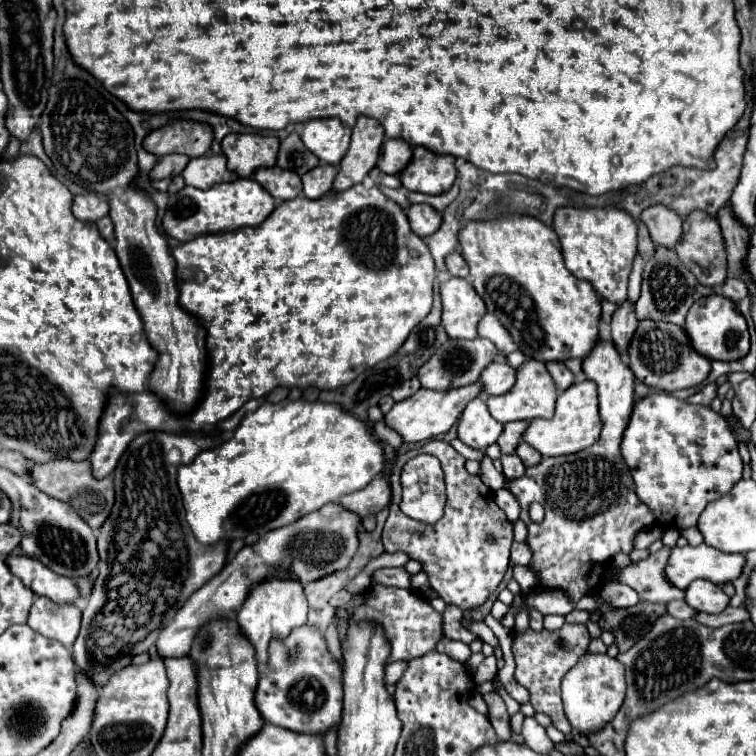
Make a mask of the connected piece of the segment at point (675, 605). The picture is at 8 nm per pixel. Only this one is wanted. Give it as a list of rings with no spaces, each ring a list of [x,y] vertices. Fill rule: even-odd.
[[[670,601],[666,605],[666,611],[676,619],[692,619],[696,615],[696,611],[686,601]]]

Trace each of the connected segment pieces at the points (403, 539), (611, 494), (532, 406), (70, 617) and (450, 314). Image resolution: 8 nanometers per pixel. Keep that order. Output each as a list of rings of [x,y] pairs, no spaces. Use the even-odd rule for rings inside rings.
[[[432,439],[432,443],[414,447],[398,455],[390,475],[394,501],[390,505],[390,515],[382,531],[382,541],[388,553],[402,551],[410,559],[420,561],[422,571],[428,575],[430,587],[438,593],[438,597],[444,603],[458,605],[460,609],[468,611],[482,605],[486,597],[490,597],[490,593],[494,593],[496,587],[500,585],[510,563],[510,545],[514,533],[512,523],[508,523],[504,511],[496,507],[494,491],[486,487],[482,479],[478,479],[478,475],[470,475],[464,463],[466,459],[456,449],[452,449],[450,443],[438,439]],[[420,453],[428,453],[440,459],[448,491],[444,515],[434,525],[414,521],[400,511],[400,467]]]
[[[602,337],[592,347],[590,355],[586,355],[586,359],[582,359],[582,369],[586,373],[586,379],[590,379],[598,385],[600,417],[604,423],[598,443],[594,443],[592,447],[588,447],[576,455],[544,457],[536,467],[528,467],[524,477],[510,483],[510,491],[518,497],[520,507],[522,507],[520,519],[528,525],[528,545],[534,551],[530,567],[538,577],[538,585],[546,587],[546,589],[560,589],[566,595],[570,595],[570,599],[574,599],[574,601],[584,597],[588,593],[588,589],[600,587],[604,583],[604,573],[606,573],[606,567],[610,565],[610,559],[620,551],[630,553],[634,549],[632,541],[634,541],[636,533],[642,527],[654,525],[654,521],[656,521],[654,513],[636,497],[630,467],[624,463],[622,453],[620,453],[622,433],[628,427],[628,421],[630,421],[630,415],[634,409],[634,381],[636,381],[636,377],[628,369],[628,365],[624,363],[624,359],[622,359],[620,351],[616,349],[616,345],[612,343],[612,339],[602,339]],[[534,501],[546,509],[546,517],[540,525],[532,523],[532,519],[528,517],[528,507]]]
[[[530,359],[516,369],[516,383],[508,393],[486,399],[490,415],[500,423],[510,423],[510,421],[520,421],[520,419],[530,421],[536,417],[552,419],[554,403],[556,403],[556,385],[554,385],[550,373],[546,371],[546,365],[538,359]]]
[[[36,597],[28,615],[28,625],[36,633],[56,639],[70,649],[80,631],[80,609],[76,605],[58,605],[50,599]]]
[[[450,277],[440,283],[442,295],[442,325],[454,339],[474,339],[476,325],[484,317],[484,301],[476,295],[474,287],[460,277]]]

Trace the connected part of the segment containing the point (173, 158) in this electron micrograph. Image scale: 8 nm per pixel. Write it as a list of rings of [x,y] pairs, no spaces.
[[[166,155],[166,157],[160,157],[158,163],[154,165],[154,169],[150,171],[150,179],[166,179],[166,177],[172,177],[174,173],[180,175],[184,171],[188,163],[188,157],[186,155]]]

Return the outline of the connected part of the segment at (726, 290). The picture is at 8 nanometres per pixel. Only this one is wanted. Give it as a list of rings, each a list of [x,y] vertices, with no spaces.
[[[728,277],[726,283],[722,285],[722,295],[728,297],[730,301],[738,303],[740,299],[748,297],[750,293],[748,293],[748,287],[746,287],[744,281],[740,281],[740,279],[736,279],[736,277]]]

